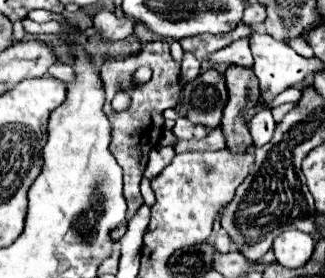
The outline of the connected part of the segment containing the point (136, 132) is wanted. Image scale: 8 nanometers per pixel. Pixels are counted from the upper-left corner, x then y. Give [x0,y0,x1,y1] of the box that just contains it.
[100,40,182,220]

